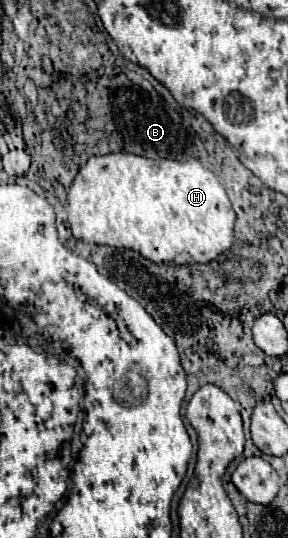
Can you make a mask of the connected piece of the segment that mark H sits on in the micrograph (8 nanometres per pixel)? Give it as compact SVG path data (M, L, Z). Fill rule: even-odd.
M110 153L90 157L78 171L68 191L68 221L72 225L72 235L80 241L132 249L158 265L192 265L210 263L230 249L234 241L236 213L220 179L196 159L180 163L174 159L146 159L130 153Z

